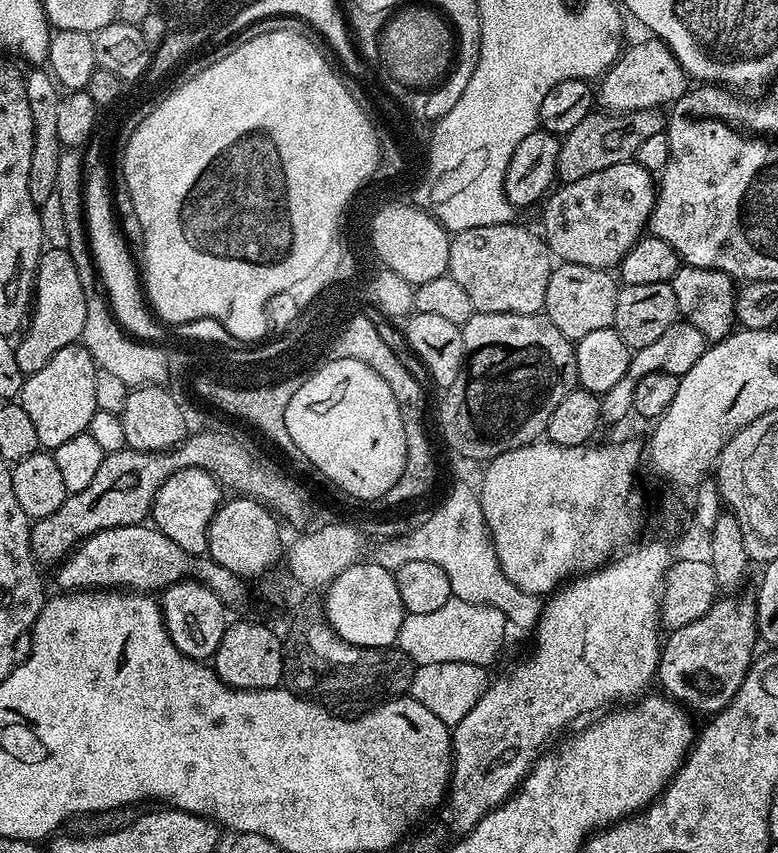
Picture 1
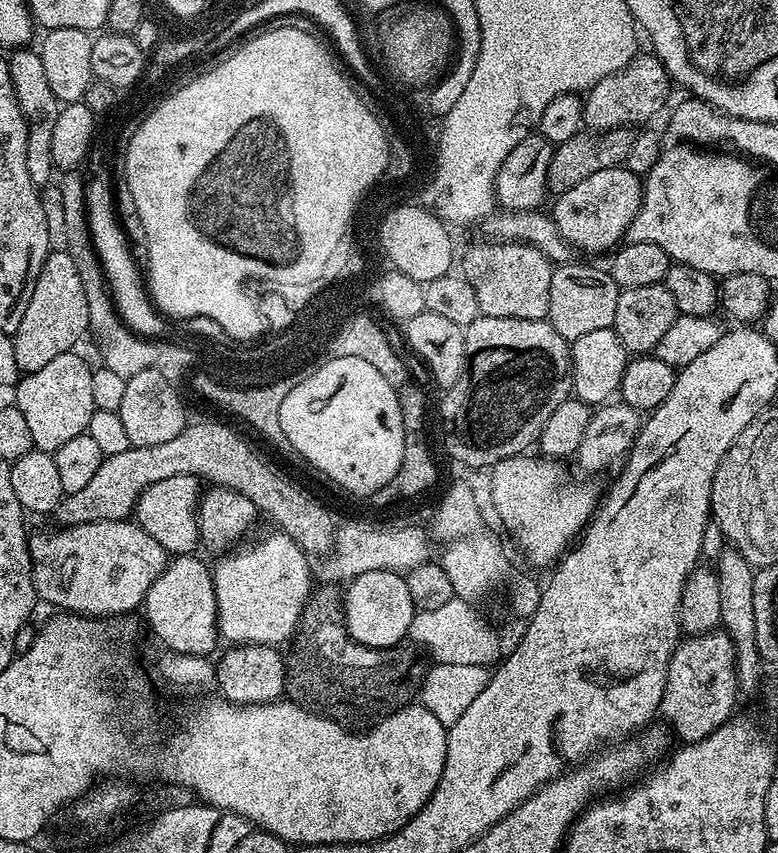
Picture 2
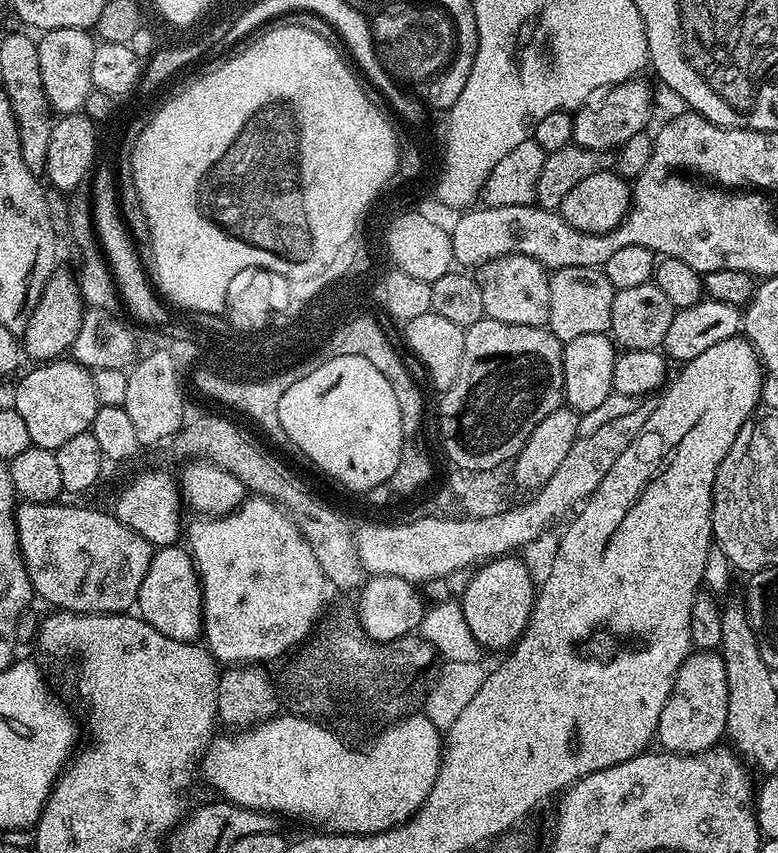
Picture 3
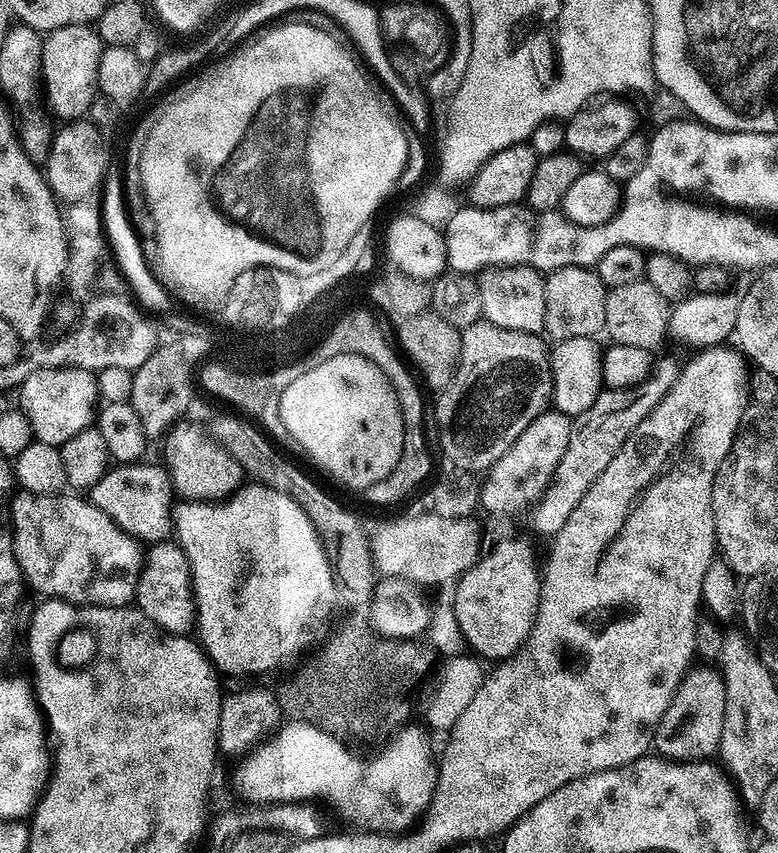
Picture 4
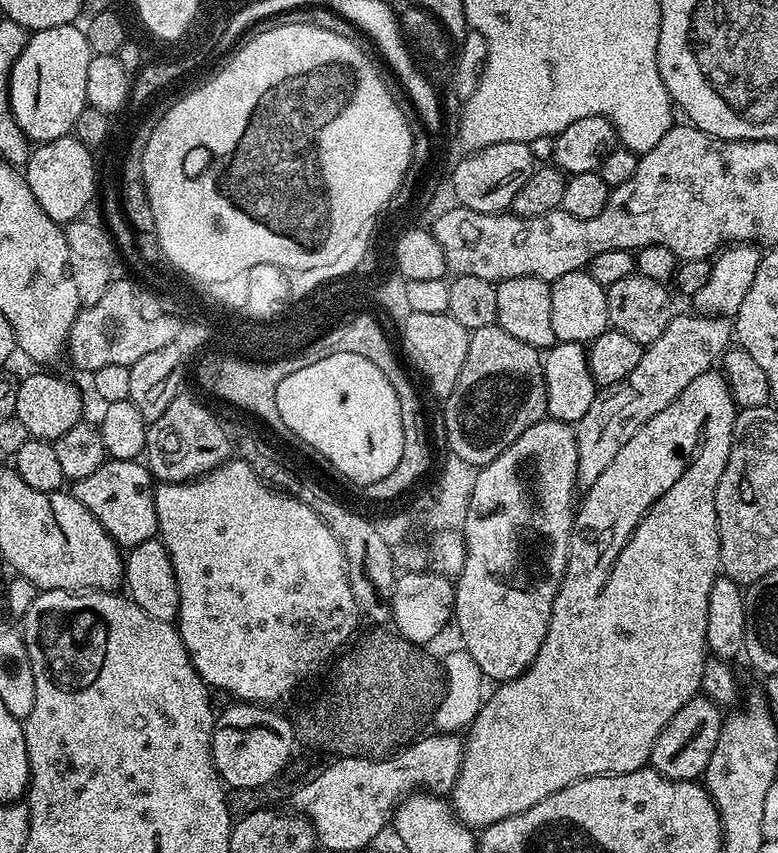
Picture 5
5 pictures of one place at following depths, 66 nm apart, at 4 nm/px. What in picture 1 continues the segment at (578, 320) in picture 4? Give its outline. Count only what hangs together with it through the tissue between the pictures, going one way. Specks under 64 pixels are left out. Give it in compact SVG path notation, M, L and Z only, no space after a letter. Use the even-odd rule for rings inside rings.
M557 263L550 274L550 282L546 282L546 298L542 309L543 315L547 316L566 338L573 342L586 338L594 330L606 330L614 325L614 306L618 306L618 280L611 271L603 268L591 268L590 266L578 266L577 264Z

